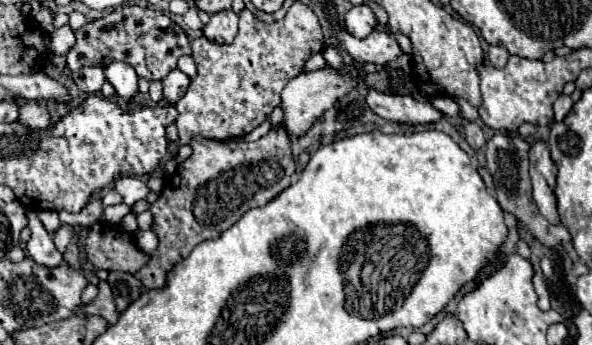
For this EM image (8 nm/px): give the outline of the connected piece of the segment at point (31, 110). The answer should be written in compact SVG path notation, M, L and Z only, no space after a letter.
M26 102L20 108L20 122L24 122L30 128L48 128L50 126L50 114L42 102Z

